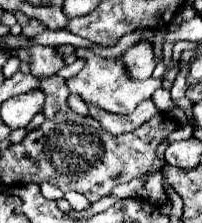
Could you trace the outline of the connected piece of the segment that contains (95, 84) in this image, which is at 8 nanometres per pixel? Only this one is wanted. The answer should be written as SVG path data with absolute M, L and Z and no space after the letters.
M80 50L84 56L84 68L68 80L68 88L72 94L82 96L84 102L88 104L98 104L102 110L112 112L112 114L130 114L134 112L134 108L150 98L160 86L162 86L162 78L148 78L148 80L130 80L130 76L126 76L126 66L122 64L122 58L102 58L92 54L90 50Z

